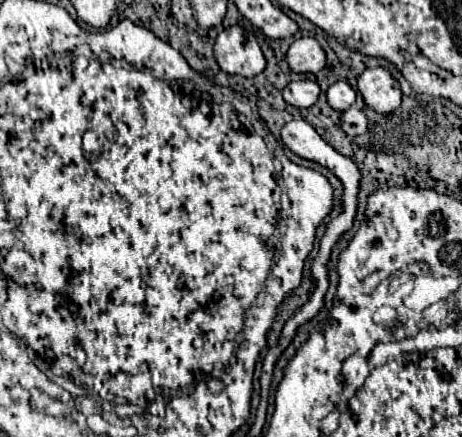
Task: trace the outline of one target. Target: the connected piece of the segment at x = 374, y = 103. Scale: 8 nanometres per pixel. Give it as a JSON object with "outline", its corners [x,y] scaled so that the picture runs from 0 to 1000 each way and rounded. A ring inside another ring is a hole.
{"outline":[[[833,153],[790,158],[773,181],[773,199],[790,236],[816,259],[846,259],[868,240],[868,199]]]}

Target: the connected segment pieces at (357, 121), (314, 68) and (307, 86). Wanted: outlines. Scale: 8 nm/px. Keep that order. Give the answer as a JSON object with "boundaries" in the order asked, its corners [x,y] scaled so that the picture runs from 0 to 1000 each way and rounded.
{"boundaries":[[[[760,245],[760,249],[751,249],[751,254],[738,259],[738,286],[742,286],[747,304],[755,304],[755,309],[781,309],[794,295],[794,263],[781,249]]],[[[647,85],[621,117],[621,144],[639,167],[686,167],[703,153],[703,117],[677,85]]],[[[673,181],[630,185],[613,204],[613,227],[643,249],[673,245],[686,231],[686,222],[690,222],[690,195],[686,195],[686,185],[673,185]]]]}

